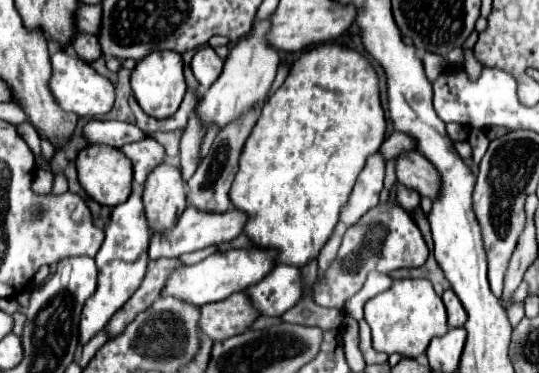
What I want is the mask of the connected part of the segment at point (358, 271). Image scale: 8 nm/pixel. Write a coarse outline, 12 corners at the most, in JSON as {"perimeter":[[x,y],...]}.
{"perimeter":[[394,199],[346,231],[312,285],[344,311],[370,271],[422,267],[428,247]]}

